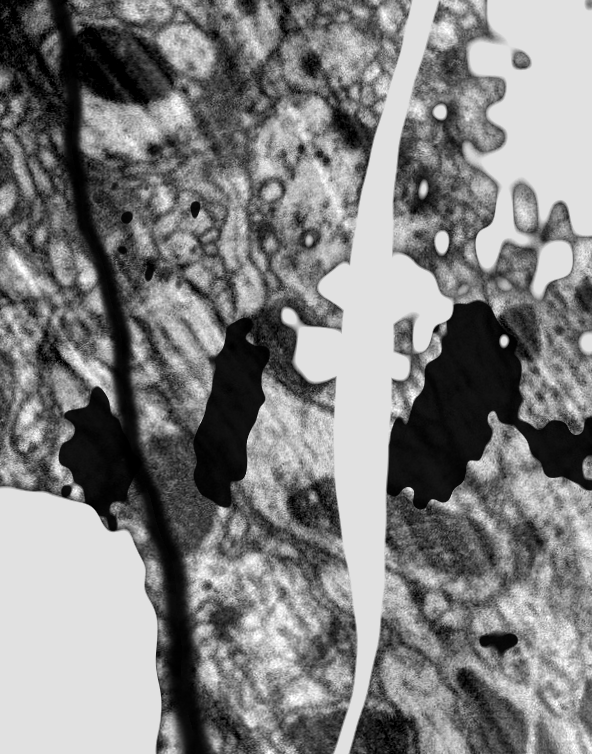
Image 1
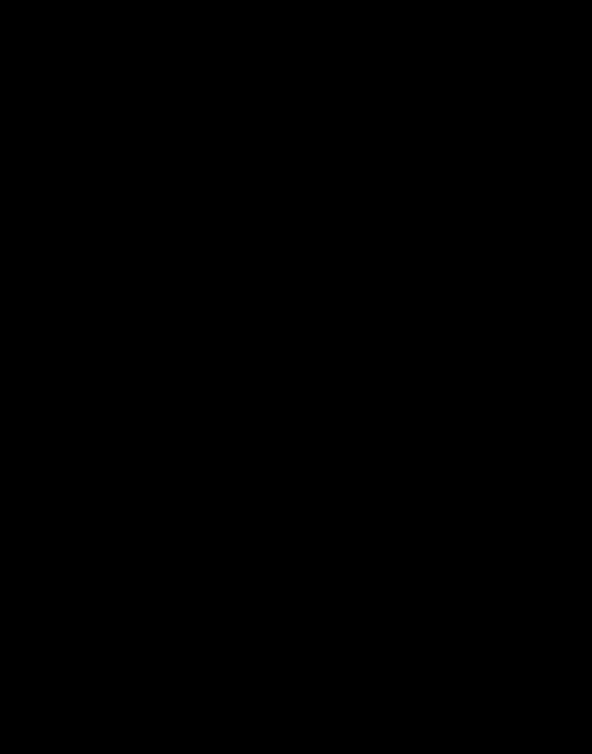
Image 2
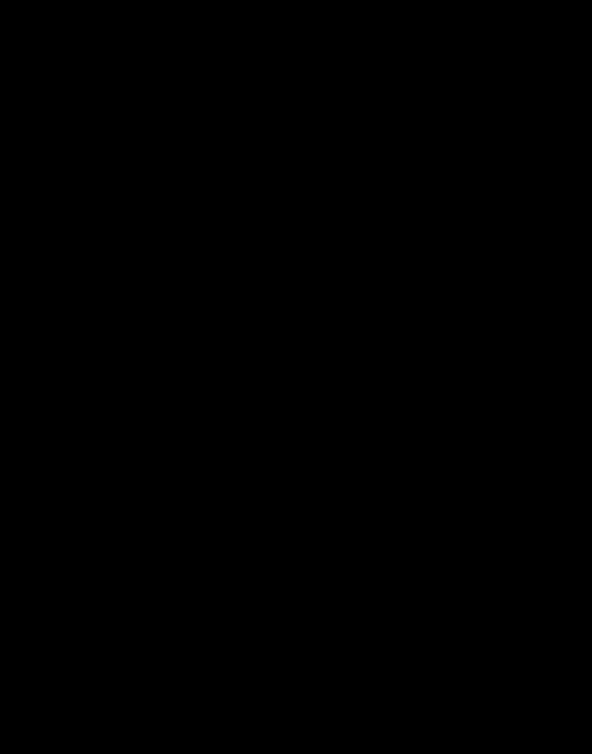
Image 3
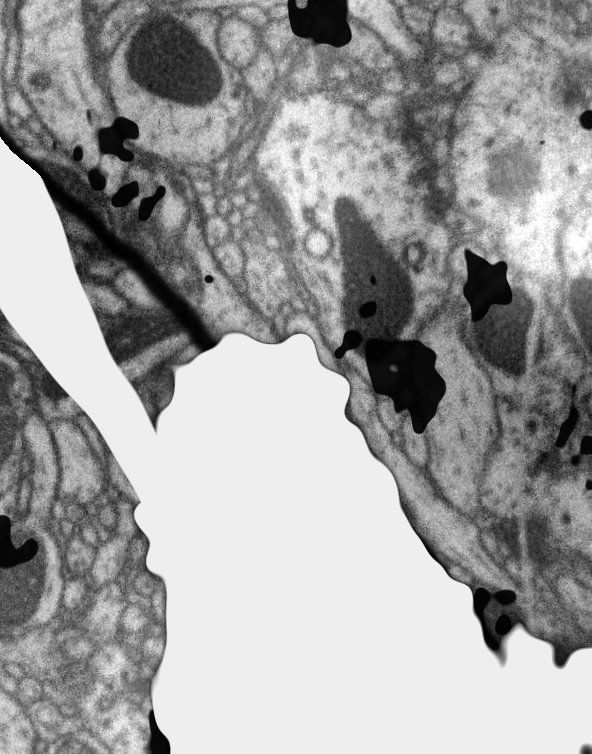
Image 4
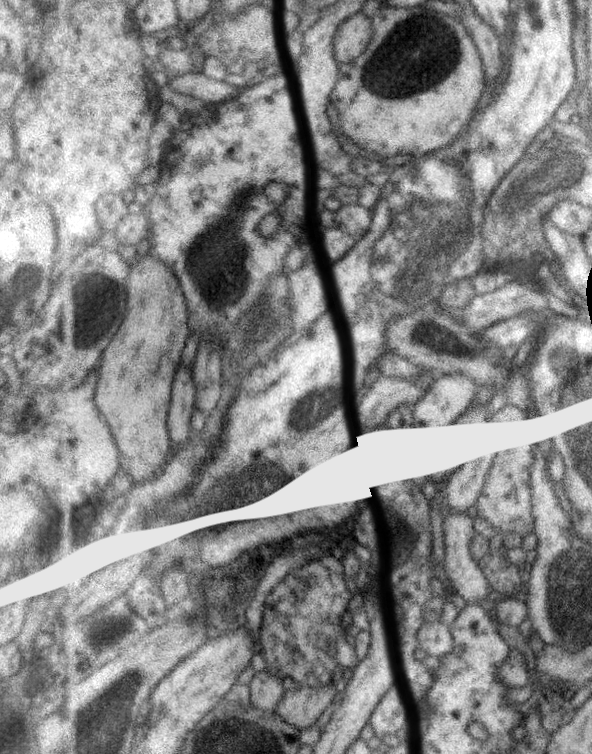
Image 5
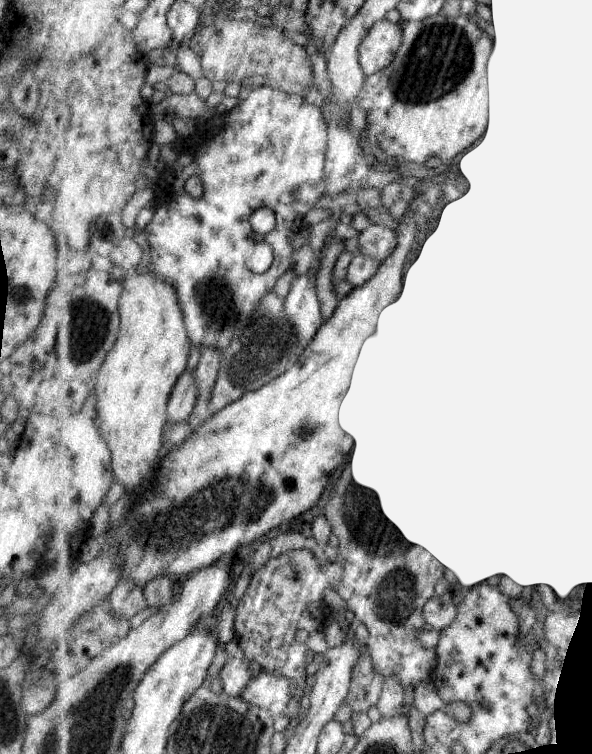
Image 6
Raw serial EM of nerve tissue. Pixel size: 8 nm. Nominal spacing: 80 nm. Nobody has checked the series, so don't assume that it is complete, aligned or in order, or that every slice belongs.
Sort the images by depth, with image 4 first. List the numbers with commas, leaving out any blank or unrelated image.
4, 5, 6, 1

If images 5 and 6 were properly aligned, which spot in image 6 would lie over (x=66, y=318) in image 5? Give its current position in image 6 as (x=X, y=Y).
(x=61, y=336)

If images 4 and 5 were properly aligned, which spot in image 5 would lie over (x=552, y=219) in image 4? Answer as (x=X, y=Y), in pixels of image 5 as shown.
(x=59, y=205)

